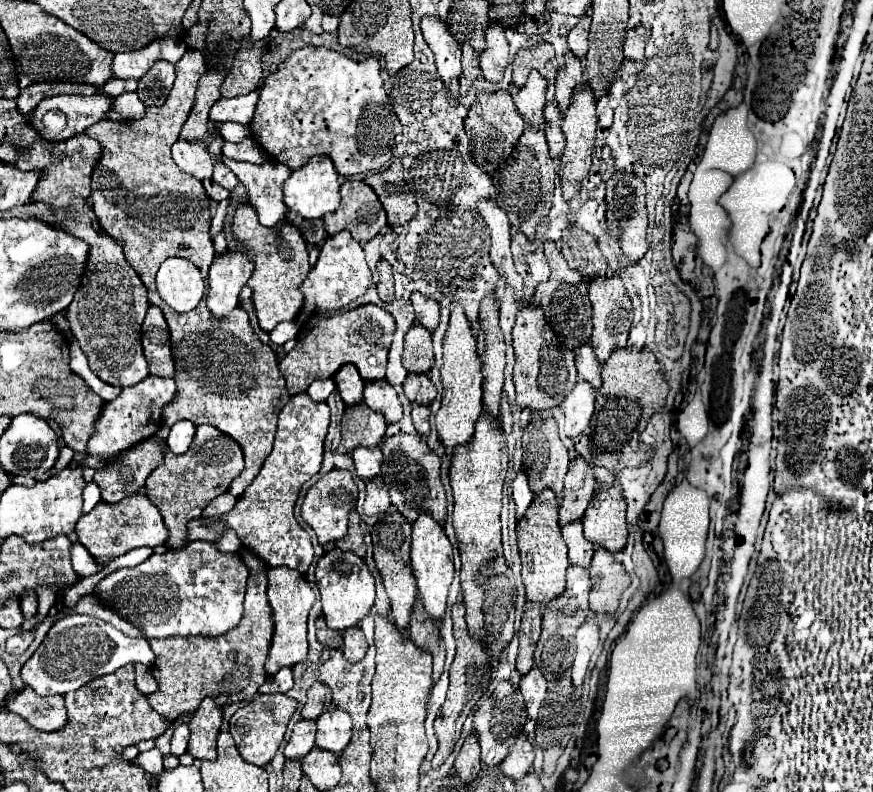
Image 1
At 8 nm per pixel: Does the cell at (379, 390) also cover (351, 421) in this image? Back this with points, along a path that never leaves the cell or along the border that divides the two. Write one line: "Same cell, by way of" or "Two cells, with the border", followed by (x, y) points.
Two cells, with the border (363, 402), (366, 402), (366, 405), (368, 405), (370, 409), (376, 411), (376, 413), (382, 413), (387, 424)

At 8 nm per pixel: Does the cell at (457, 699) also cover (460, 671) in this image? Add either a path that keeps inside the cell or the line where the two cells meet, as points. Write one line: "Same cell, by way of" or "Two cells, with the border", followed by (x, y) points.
Same cell, by way of (455, 685)

